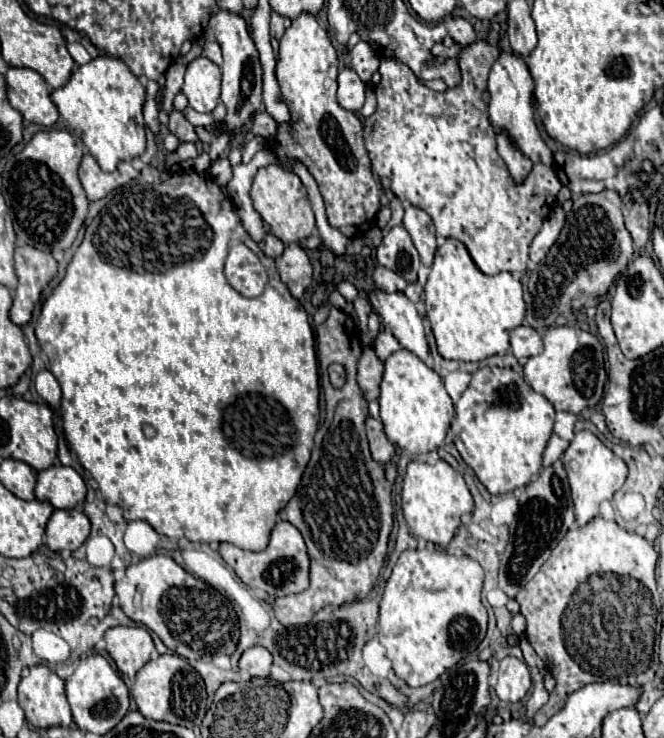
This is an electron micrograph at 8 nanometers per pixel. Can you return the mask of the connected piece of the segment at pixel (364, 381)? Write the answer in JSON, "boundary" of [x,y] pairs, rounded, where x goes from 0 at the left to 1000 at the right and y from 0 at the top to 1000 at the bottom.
{"boundary":[[[553,470],[547,476],[547,484],[544,484],[541,497],[538,497],[538,519],[541,519],[544,535],[553,543],[562,543],[571,538],[574,505],[577,505],[577,492],[565,484],[562,470]]]}

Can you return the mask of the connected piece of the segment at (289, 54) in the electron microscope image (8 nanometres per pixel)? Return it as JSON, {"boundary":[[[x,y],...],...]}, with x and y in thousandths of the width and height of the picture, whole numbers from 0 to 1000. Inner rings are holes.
{"boundary":[[[453,18],[447,26],[441,26],[438,37],[423,50],[420,64],[420,83],[417,83],[417,110],[423,115],[426,137],[435,142],[441,175],[420,175],[417,186],[411,188],[408,199],[429,213],[450,215],[465,234],[474,240],[480,259],[489,272],[492,297],[495,305],[511,310],[520,321],[544,321],[550,313],[556,313],[565,305],[568,286],[574,280],[574,253],[565,248],[559,234],[559,218],[553,213],[553,202],[547,196],[547,169],[535,153],[526,153],[508,142],[505,126],[508,126],[508,69],[486,37],[480,37],[477,23],[468,18]]]}

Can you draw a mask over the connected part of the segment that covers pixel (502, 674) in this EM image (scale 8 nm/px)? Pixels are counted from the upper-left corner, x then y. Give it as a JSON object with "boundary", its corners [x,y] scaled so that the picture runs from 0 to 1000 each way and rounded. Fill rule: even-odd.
{"boundary":[[[761,890],[748,912],[748,944],[761,953],[776,953],[794,942],[800,931],[800,915],[791,896],[779,890]]]}

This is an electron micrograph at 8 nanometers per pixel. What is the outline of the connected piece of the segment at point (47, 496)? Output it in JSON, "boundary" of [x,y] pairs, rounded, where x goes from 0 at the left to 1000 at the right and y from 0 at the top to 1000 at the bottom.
{"boundary":[[[80,630],[56,641],[53,673],[74,679],[83,690],[110,690],[116,682],[128,679],[128,652],[110,633]]]}

